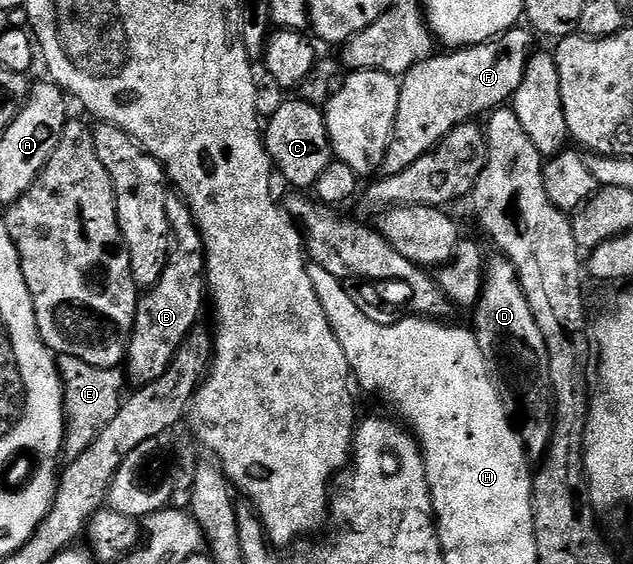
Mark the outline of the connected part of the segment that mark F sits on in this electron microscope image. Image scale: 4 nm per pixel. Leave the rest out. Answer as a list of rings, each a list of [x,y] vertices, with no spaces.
[[[517,25],[486,43],[475,43],[473,47],[452,49],[444,53],[448,55],[433,54],[431,59],[414,65],[414,69],[406,72],[402,77],[398,97],[396,135],[384,158],[383,174],[393,175],[402,173],[402,169],[410,169],[410,165],[414,165],[418,157],[422,157],[428,151],[433,151],[458,125],[471,123],[480,117],[476,115],[487,116],[497,107],[507,104],[518,89],[518,85],[522,85],[526,65],[533,57],[532,39],[534,40],[533,32],[527,26]]]

